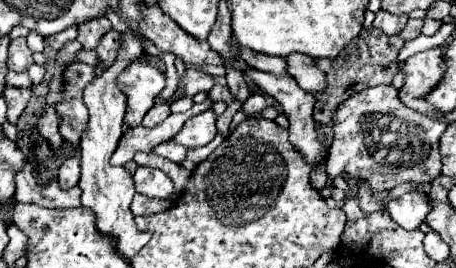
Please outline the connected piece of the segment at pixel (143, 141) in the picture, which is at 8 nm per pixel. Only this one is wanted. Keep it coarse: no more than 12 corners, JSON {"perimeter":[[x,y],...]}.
{"perimeter":[[212,101],[170,115],[148,129],[142,125],[120,137],[112,165],[128,163],[138,151],[150,153],[170,141],[190,117],[210,109]]}

